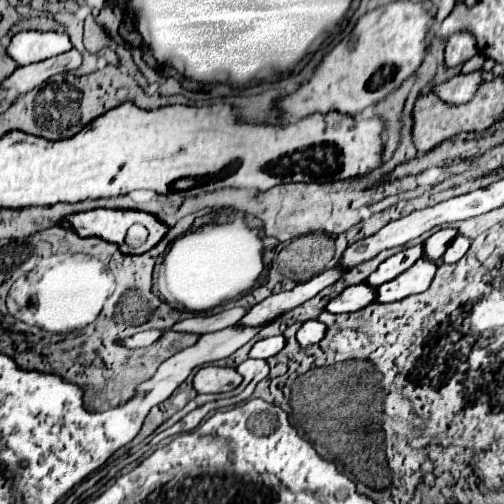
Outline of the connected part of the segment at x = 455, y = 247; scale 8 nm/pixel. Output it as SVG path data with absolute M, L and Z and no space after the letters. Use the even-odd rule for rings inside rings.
M457 236L453 240L453 244L447 248L447 252L443 254L443 262L445 264L453 264L453 262L459 262L463 258L463 254L469 250L469 244L471 240L465 238L465 236Z

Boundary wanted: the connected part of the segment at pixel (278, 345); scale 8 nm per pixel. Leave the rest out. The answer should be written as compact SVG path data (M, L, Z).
M283 336L263 338L263 340L259 340L259 342L251 348L249 358L263 358L263 360L267 360L267 358L275 356L283 346L285 346L285 338L283 338Z

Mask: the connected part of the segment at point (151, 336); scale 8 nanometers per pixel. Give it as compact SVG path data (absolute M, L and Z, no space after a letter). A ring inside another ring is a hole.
M157 330L139 332L139 334L131 336L131 338L125 338L125 340L123 340L123 344L125 344L127 348L145 348L145 346L153 344L153 342L155 342L159 336L161 336L161 332L157 332Z

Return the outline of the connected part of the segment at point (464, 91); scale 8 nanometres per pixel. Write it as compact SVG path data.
M475 70L469 74L457 74L437 86L433 86L431 92L435 92L441 100L445 100L449 104L465 104L465 102L469 102L469 98L473 98L477 94L481 84L483 84L481 70Z

